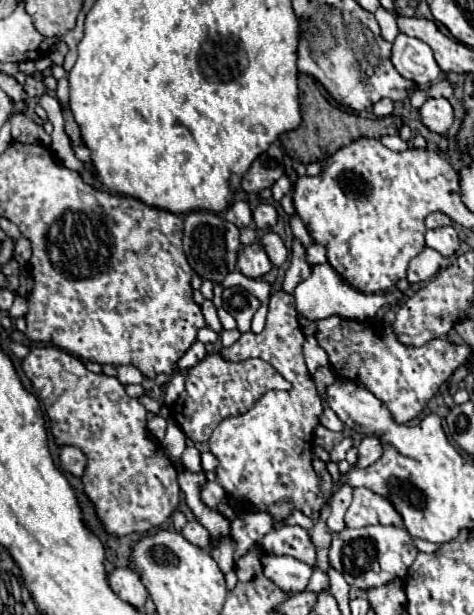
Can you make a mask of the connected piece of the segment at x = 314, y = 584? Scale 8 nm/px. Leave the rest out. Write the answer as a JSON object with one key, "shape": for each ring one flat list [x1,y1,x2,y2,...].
{"shape":[[314,569,312,577,310,577,310,581,308,581,308,589,304,589,304,591,314,591,314,593,318,593,320,589,326,587,326,583,328,583,328,577,326,577,320,569]]}

